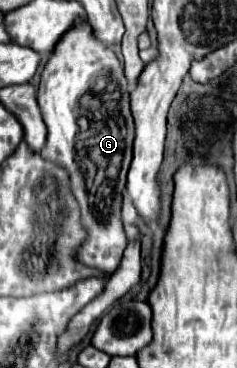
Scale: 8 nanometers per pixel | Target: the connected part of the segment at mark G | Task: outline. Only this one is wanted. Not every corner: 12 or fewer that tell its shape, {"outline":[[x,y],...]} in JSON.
{"outline":[[88,23],[48,59],[40,155],[66,171],[86,239],[116,271],[134,123],[122,63]]}

